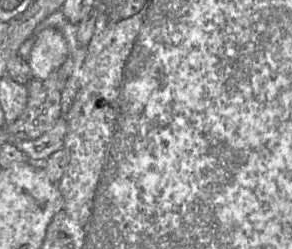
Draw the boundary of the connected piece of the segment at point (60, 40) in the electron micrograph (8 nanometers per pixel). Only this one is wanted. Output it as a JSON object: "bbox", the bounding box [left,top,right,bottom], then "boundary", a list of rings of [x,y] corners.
{"bbox":[27,28,68,79],"boundary":[[[54,28],[44,29],[38,35],[27,60],[33,79],[48,78],[67,57],[68,48],[63,35]]]}

